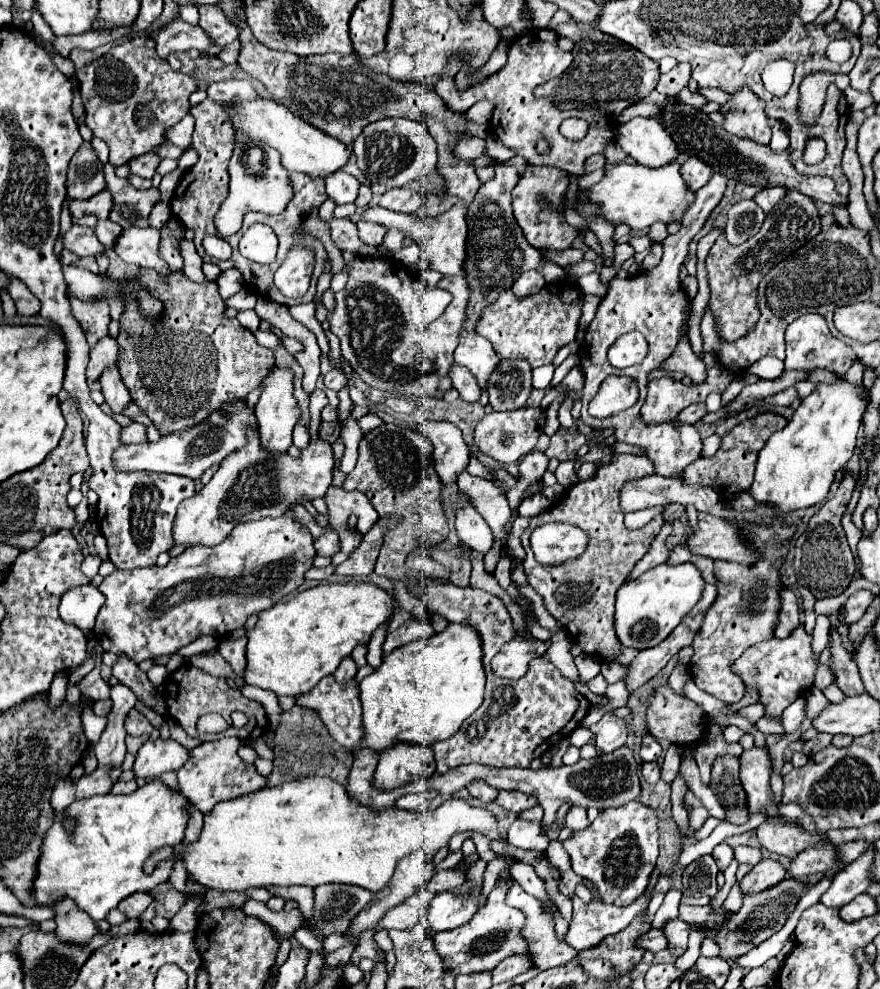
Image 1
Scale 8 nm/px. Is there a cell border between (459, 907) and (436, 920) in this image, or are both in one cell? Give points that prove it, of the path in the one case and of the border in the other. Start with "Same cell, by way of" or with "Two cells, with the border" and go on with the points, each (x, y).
Same cell, by way of (447, 910)

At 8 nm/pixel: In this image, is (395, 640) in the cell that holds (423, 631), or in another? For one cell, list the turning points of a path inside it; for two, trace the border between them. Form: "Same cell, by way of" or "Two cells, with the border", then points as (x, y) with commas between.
Same cell, by way of (409, 633)

